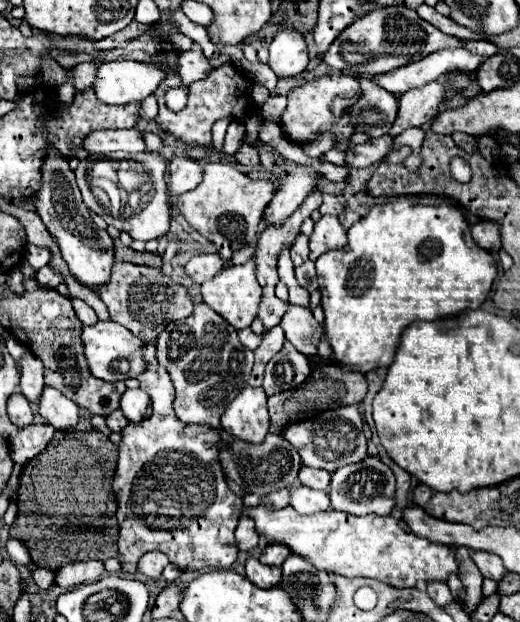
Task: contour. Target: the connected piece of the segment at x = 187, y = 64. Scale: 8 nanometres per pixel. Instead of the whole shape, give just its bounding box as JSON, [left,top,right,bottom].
[176,45,210,85]

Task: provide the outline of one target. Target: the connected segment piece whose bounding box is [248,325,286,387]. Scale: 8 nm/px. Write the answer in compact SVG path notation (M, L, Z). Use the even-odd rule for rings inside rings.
M276 325L272 329L268 329L262 337L262 343L260 347L254 351L256 355L256 361L254 361L254 369L252 369L252 375L250 375L250 385L252 387L260 387L262 385L262 375L264 375L264 367L266 363L280 351L280 347L284 345L286 337L284 337L284 331Z

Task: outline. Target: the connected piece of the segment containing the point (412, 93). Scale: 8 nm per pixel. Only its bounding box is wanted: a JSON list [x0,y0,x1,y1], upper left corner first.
[390,81,446,135]

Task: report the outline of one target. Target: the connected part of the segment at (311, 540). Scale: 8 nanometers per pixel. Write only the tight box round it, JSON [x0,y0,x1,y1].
[246,503,458,587]

